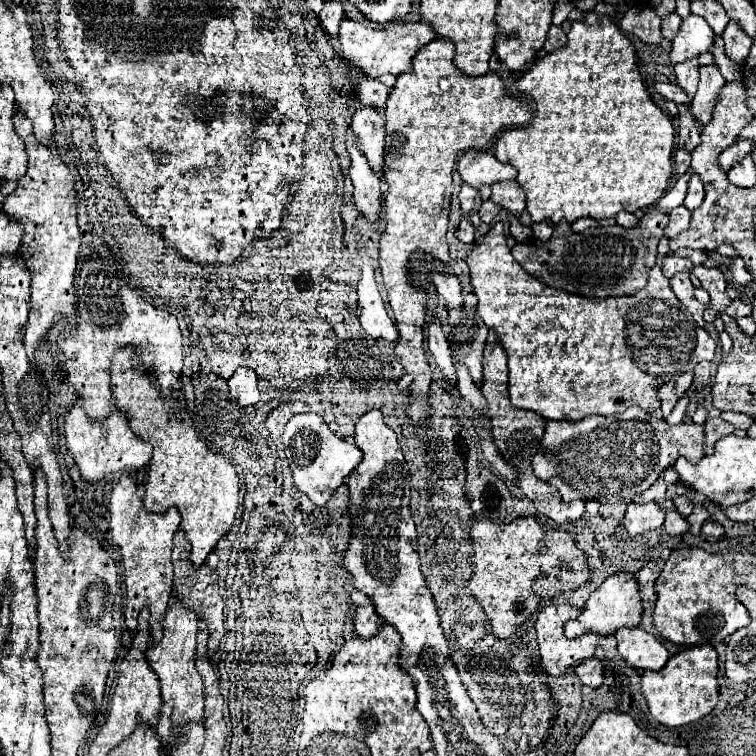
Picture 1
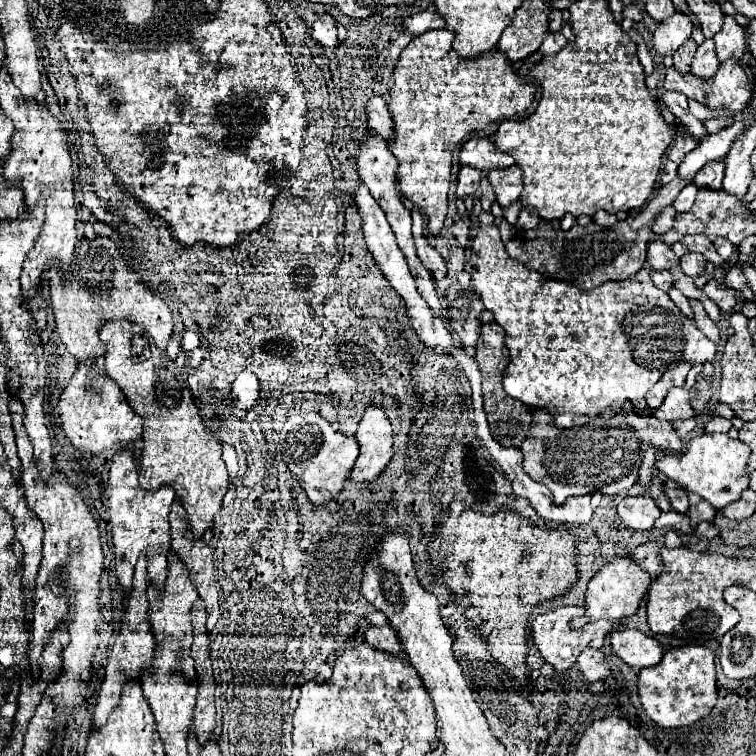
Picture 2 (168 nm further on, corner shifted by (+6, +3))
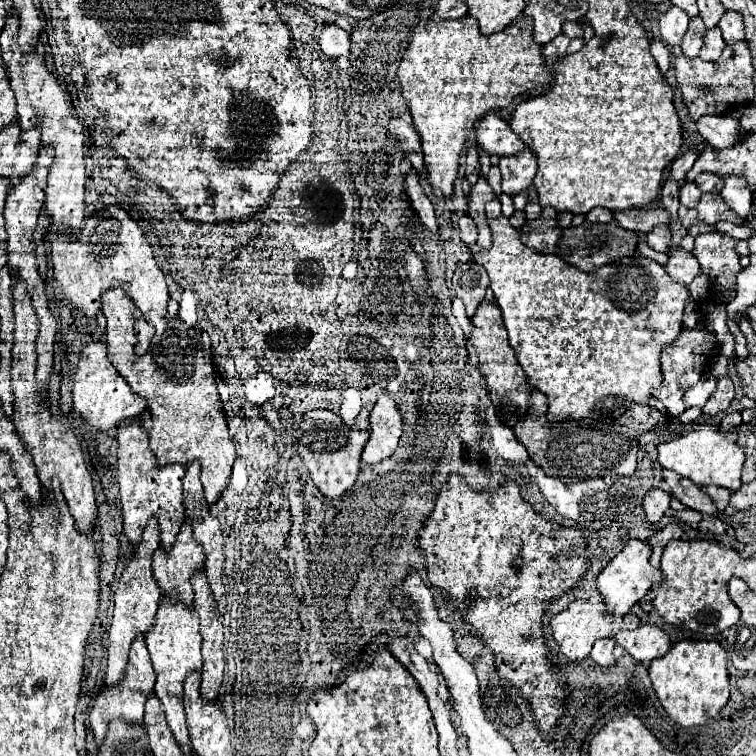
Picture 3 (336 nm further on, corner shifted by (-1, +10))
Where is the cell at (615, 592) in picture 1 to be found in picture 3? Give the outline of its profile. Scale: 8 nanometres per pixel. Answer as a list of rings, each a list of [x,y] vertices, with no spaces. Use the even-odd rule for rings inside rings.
[[[630,539],[626,547],[600,571],[596,583],[598,583],[598,591],[604,597],[608,613],[626,615],[632,609],[632,605],[636,605],[650,591],[652,579],[662,579],[662,571],[652,567],[648,563],[648,557],[650,557],[650,545],[646,541]]]

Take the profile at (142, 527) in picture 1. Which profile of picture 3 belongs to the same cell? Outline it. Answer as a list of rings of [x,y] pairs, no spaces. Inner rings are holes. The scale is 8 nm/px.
[[[132,423],[118,431],[118,487],[122,501],[122,519],[124,533],[128,541],[136,547],[142,539],[142,531],[150,517],[158,519],[162,549],[170,549],[176,541],[180,525],[184,523],[184,505],[182,505],[182,479],[184,465],[166,465],[160,467],[148,449],[148,433]]]

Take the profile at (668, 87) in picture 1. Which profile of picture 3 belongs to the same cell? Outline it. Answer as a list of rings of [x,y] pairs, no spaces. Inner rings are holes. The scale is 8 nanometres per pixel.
[[[702,115],[696,121],[696,129],[716,149],[730,147],[738,143],[742,137],[742,127],[738,119],[722,117],[722,115]]]

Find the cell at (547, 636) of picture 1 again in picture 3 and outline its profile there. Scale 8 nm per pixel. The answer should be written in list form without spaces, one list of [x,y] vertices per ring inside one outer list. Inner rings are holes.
[[[574,601],[570,603],[568,609],[560,611],[558,615],[554,615],[550,619],[550,627],[552,627],[552,637],[560,647],[560,653],[568,659],[568,661],[582,661],[584,657],[590,655],[590,649],[594,645],[596,639],[602,637],[614,637],[620,629],[632,629],[638,627],[638,617],[636,615],[610,615],[606,613],[604,603],[590,603],[590,601]]]

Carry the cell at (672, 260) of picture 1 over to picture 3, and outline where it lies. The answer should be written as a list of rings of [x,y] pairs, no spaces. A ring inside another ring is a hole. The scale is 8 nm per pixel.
[[[658,225],[654,227],[648,237],[646,237],[646,243],[658,251],[658,253],[668,253],[670,251],[670,241],[672,241],[672,235],[670,235],[670,229],[668,225]]]

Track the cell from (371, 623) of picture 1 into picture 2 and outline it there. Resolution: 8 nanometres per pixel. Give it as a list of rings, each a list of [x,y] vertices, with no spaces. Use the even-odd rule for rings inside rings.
[[[371,626],[365,632],[365,642],[387,654],[399,656],[403,652],[403,644],[399,642],[393,628],[389,628],[389,626]]]

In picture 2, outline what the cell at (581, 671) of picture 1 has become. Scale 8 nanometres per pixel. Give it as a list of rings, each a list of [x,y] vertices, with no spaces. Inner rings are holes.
[[[593,648],[583,650],[581,656],[577,658],[577,664],[589,682],[605,680],[609,676],[609,664],[607,664],[607,658],[601,650],[593,650]]]

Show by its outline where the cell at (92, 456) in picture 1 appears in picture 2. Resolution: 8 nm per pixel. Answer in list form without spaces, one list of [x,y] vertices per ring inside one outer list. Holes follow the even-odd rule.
[[[93,360],[83,362],[75,370],[73,378],[63,390],[63,396],[59,398],[59,410],[61,410],[61,422],[67,440],[75,448],[89,450],[91,454],[101,454],[103,450],[117,448],[125,442],[133,442],[143,434],[143,420],[127,404],[115,380],[103,374],[103,370],[97,368]]]

